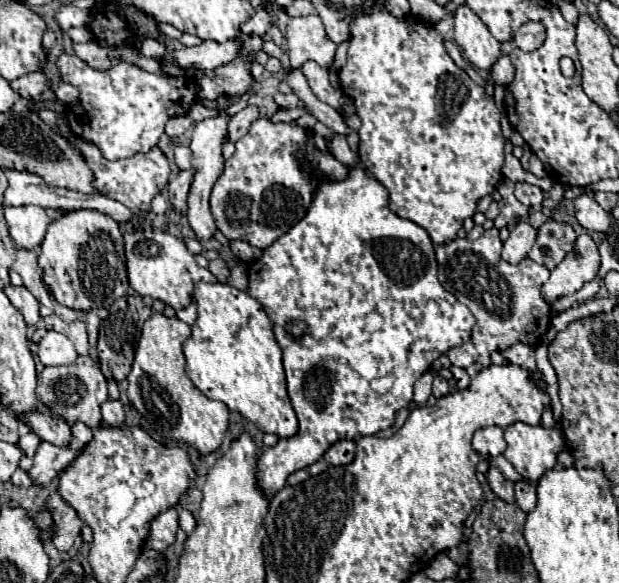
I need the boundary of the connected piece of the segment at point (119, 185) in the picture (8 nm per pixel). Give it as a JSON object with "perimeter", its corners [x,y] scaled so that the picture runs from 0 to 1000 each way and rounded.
{"perimeter":[[[124,238],[121,242],[121,252],[131,259],[134,273],[141,276],[141,283],[147,286],[150,300],[153,300],[153,324],[179,341],[189,341],[195,345],[199,352],[205,352],[215,365],[234,365],[241,362],[241,352],[244,352],[244,341],[260,331],[267,321],[270,321],[270,307],[273,307],[273,283],[270,283],[270,273],[267,266],[260,262],[257,252],[244,256],[241,262],[225,262],[218,269],[208,269],[208,273],[195,273],[195,276],[173,276],[163,269],[160,256],[150,249],[150,245],[141,245],[134,238]]]}

